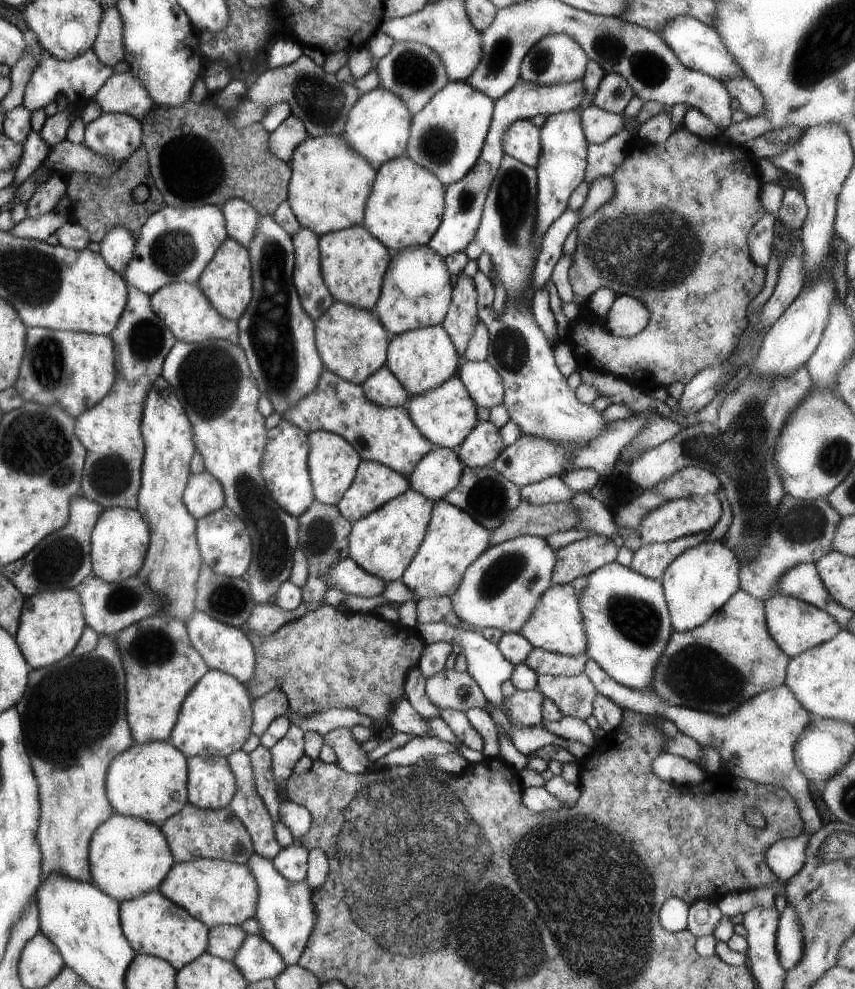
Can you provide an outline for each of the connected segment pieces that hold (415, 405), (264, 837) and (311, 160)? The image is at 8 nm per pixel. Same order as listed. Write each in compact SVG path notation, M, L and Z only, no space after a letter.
M455 374L438 387L412 395L405 406L412 423L428 441L440 447L451 448L464 442L470 430L479 422L477 405L472 401L462 378Z
M238 750L233 754L226 757L230 764L232 773L236 776L236 793L229 803L229 808L233 814L246 826L248 833L251 835L253 841L253 848L257 854L263 856L263 858L272 861L280 852L281 847L278 845L275 836L275 826L269 813L267 812L266 806L260 797L260 794L255 788L255 779L253 774L252 760L249 754L244 750Z
M342 135L309 136L295 149L291 162L291 181L287 200L302 227L322 237L327 233L363 223L365 207L372 193L377 171L366 158L361 157L348 145Z

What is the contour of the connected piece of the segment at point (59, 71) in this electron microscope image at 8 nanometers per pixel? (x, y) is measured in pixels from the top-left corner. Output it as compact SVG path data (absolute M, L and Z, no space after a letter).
M93 48L68 61L48 55L32 72L21 106L30 112L44 109L49 103L56 102L58 94L63 94L74 107L85 108L112 74L113 68L100 62Z

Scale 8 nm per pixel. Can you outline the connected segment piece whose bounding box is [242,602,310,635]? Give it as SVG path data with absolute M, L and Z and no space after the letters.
M302 602L295 610L286 611L277 605L258 603L252 612L251 618L245 623L244 634L250 631L260 635L271 635L288 622L300 619L309 612L309 607Z

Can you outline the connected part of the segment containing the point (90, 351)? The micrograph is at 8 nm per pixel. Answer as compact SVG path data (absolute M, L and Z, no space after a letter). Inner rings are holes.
M30 327L19 379L14 386L25 401L57 405L78 419L112 391L117 378L116 352L109 335Z

